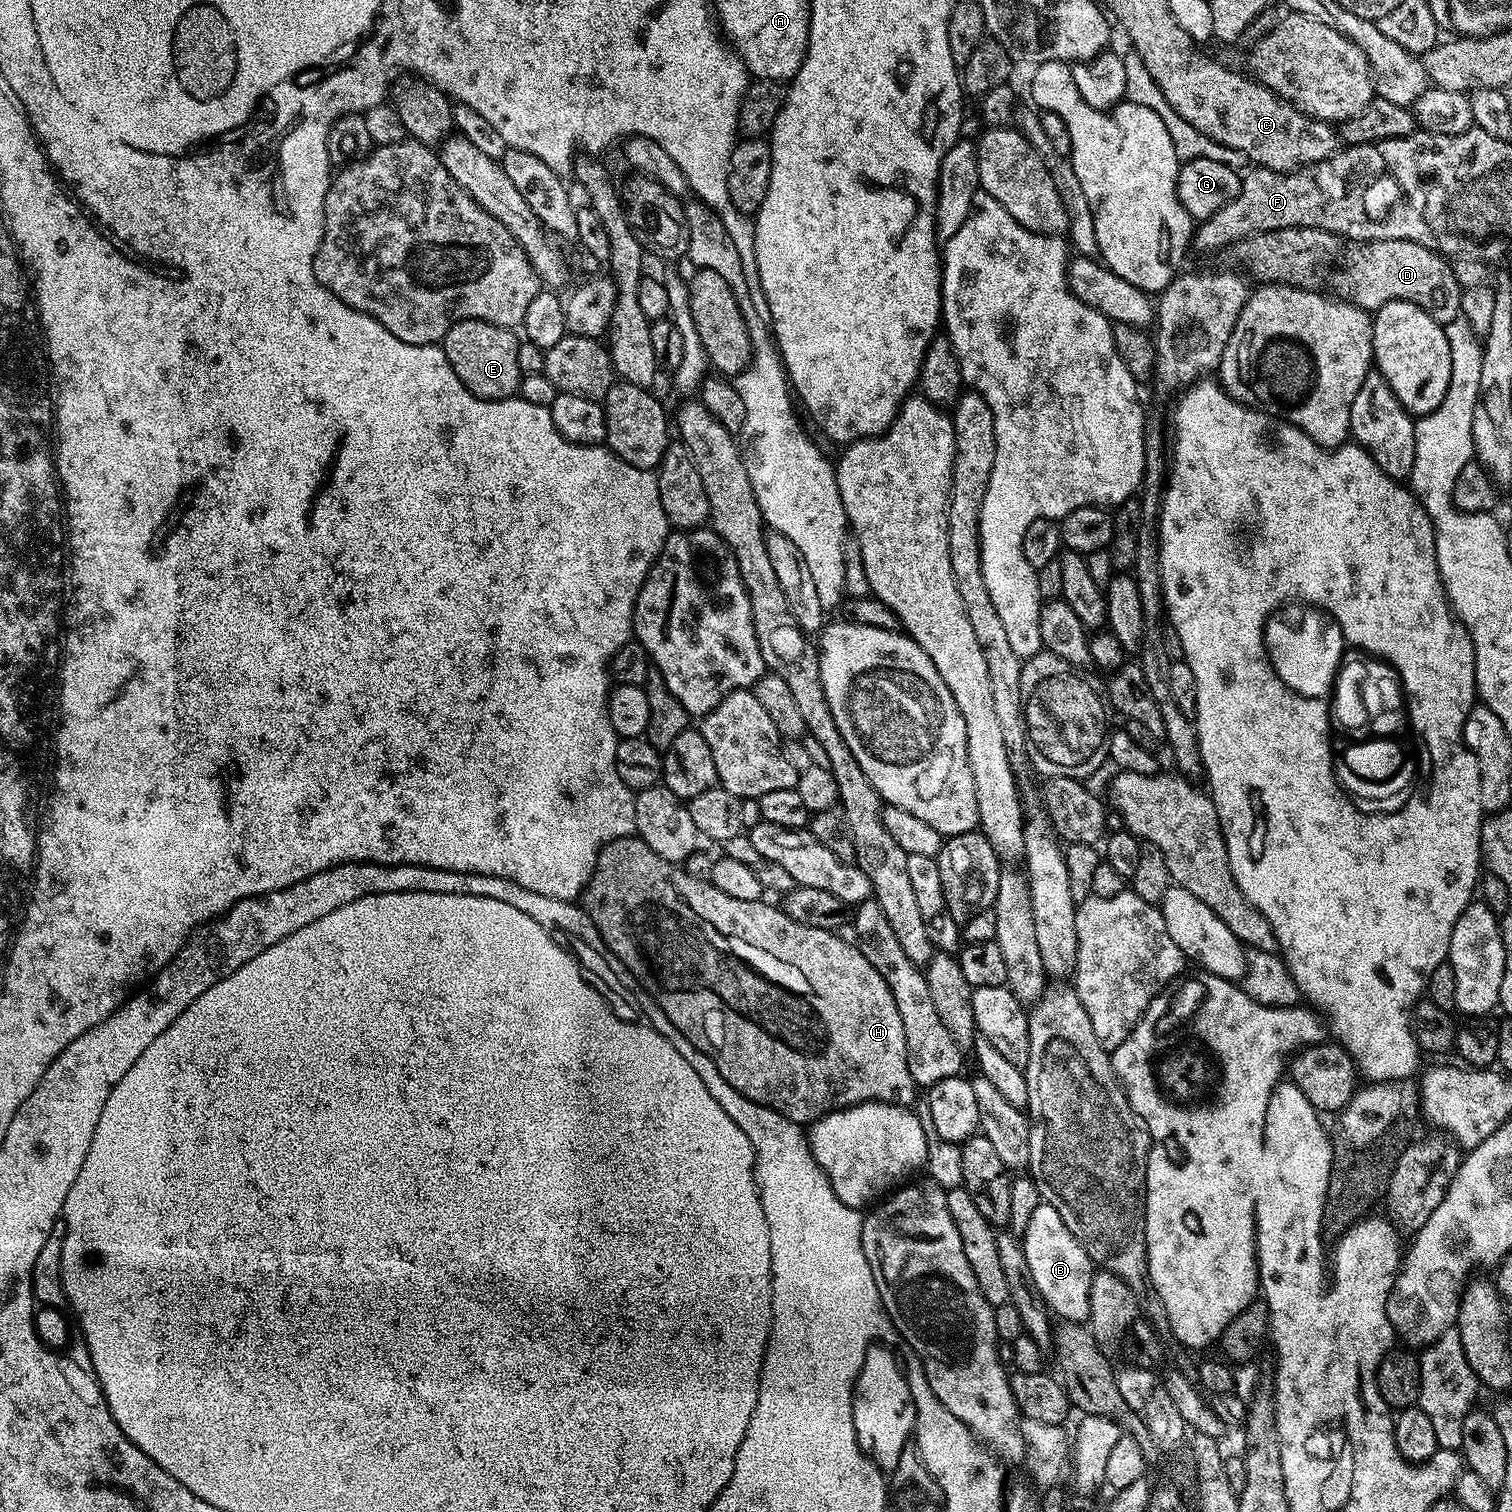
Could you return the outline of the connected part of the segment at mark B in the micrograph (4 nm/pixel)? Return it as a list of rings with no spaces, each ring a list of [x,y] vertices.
[[[1041,1202],[1026,1226],[1021,1244],[1034,1277],[1036,1292],[1045,1307],[1059,1319],[1085,1323],[1089,1316],[1090,1282],[1096,1271],[1095,1265],[1081,1243],[1062,1221],[1058,1210]]]

